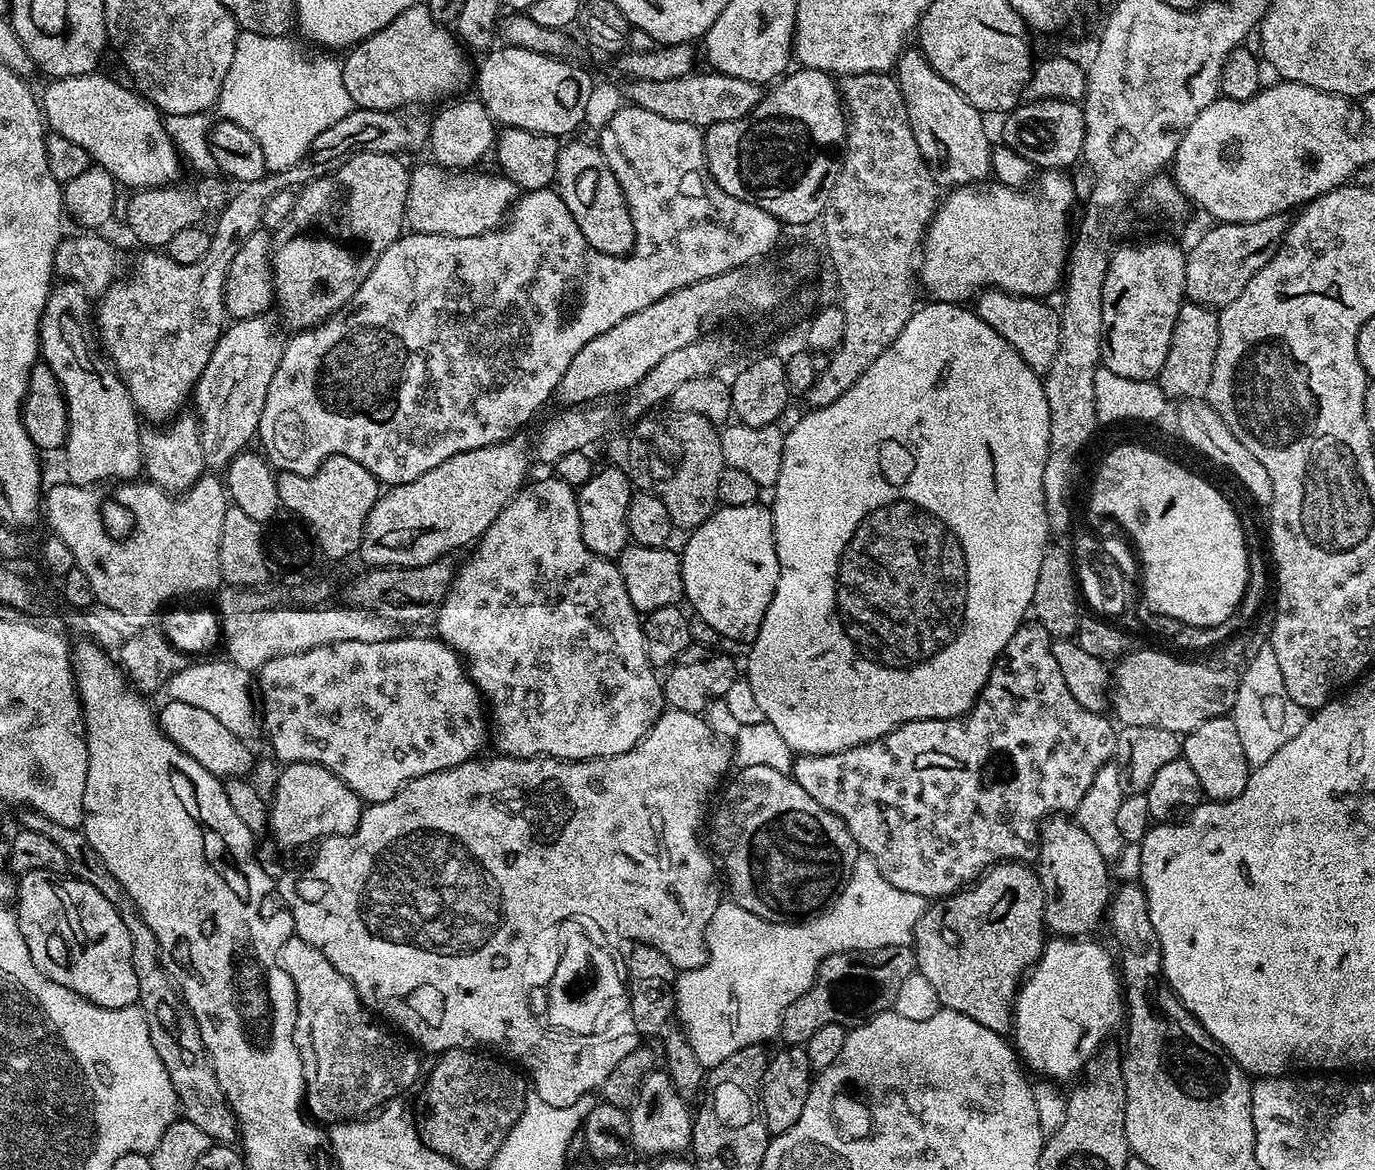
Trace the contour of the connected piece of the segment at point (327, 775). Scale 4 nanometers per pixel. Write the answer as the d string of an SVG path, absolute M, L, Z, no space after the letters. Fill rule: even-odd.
M310 762L284 764L280 769L278 786L270 803L270 833L280 848L300 848L303 844L319 841L325 836L351 836L352 831L360 825L362 801L342 778L338 778L330 770Z

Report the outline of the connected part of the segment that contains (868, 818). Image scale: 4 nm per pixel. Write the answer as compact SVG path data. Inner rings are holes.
M1039 622L1021 624L1014 638L1006 642L1003 652L990 670L984 689L964 715L952 716L948 720L911 720L898 726L881 740L868 741L834 754L797 755L792 762L791 777L818 802L818 805L839 816L847 826L848 832L855 838L859 851L874 858L878 870L882 870L882 878L886 878L890 886L898 886L898 890L906 890L906 894L923 896L925 901L935 902L943 897L953 896L955 892L979 880L993 864L1035 861L1038 856L1040 829L1044 821L1057 814L1075 813L1099 768L1109 763L1116 754L1117 729L1112 728L1113 721L1108 721L1107 715L1086 710L1086 706L1078 706L1074 694L1070 694L1066 686L1066 678L1062 678L1062 670L1058 670L1058 662L1052 653L1053 639Z

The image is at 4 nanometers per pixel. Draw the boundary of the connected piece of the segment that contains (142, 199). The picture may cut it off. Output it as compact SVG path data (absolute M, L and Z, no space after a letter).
M212 174L205 175L197 184L181 186L165 186L162 188L142 188L131 193L128 200L128 228L132 236L148 250L167 249L170 238L178 234L178 230L197 227L203 216L211 217L219 213L226 201L225 181L215 180Z

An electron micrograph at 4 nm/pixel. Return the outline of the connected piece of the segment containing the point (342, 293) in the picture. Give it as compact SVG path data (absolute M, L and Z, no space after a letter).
M358 152L355 156L347 157L343 162L335 165L331 170L325 172L323 176L317 176L316 179L308 181L299 189L292 212L272 236L272 254L270 257L274 304L276 308L284 308L284 320L292 327L292 330L313 328L316 324L321 324L323 320L327 320L329 316L333 316L339 308L345 308L350 302L350 298L354 298L358 286L362 286L362 282L366 282L366 278L374 270L378 258L382 258L384 251L396 240L400 239L406 228L404 203L410 186L409 165L404 165L400 160L403 159L399 155L390 152Z

